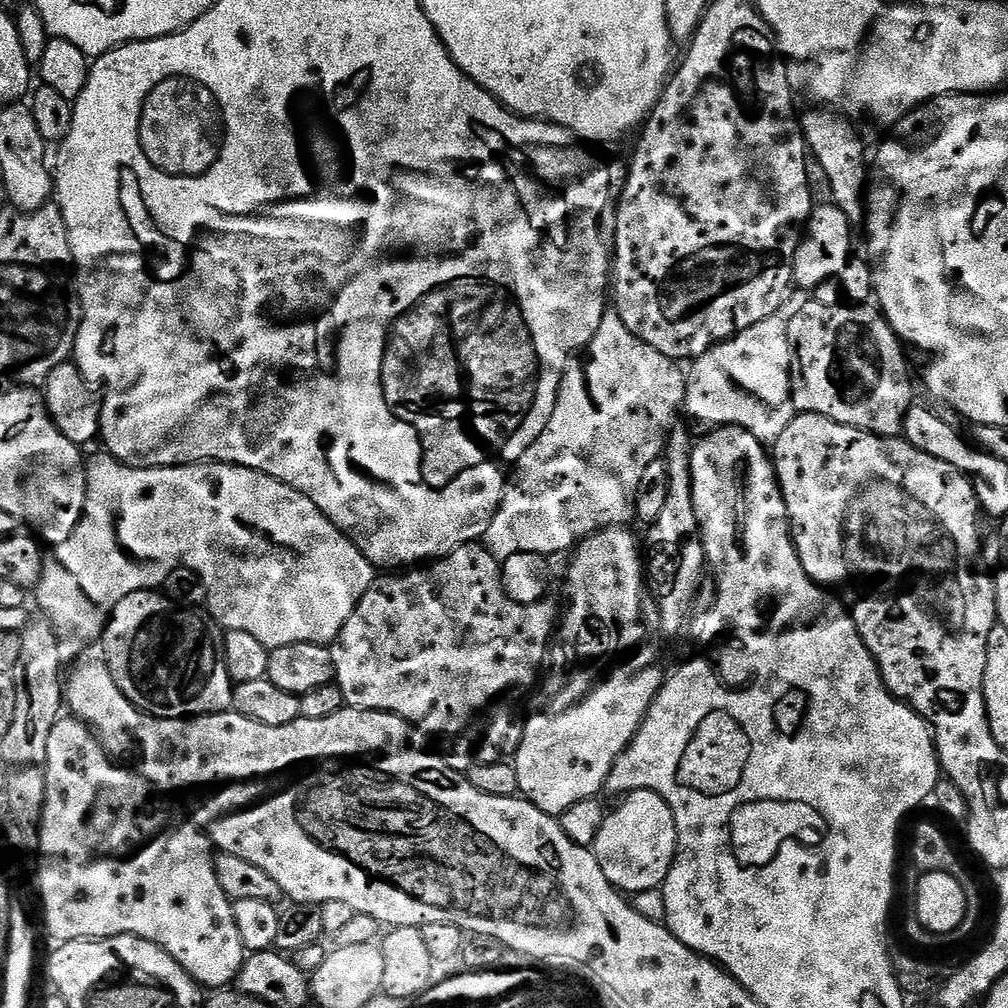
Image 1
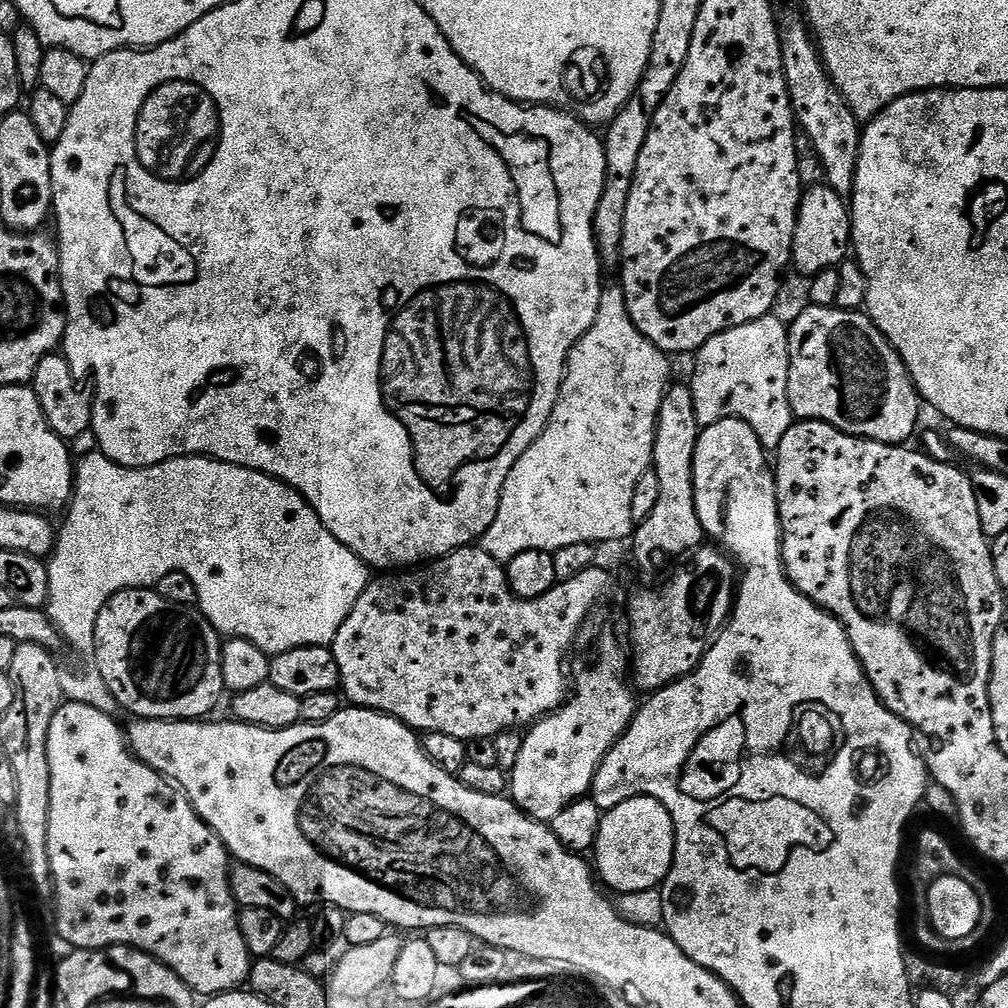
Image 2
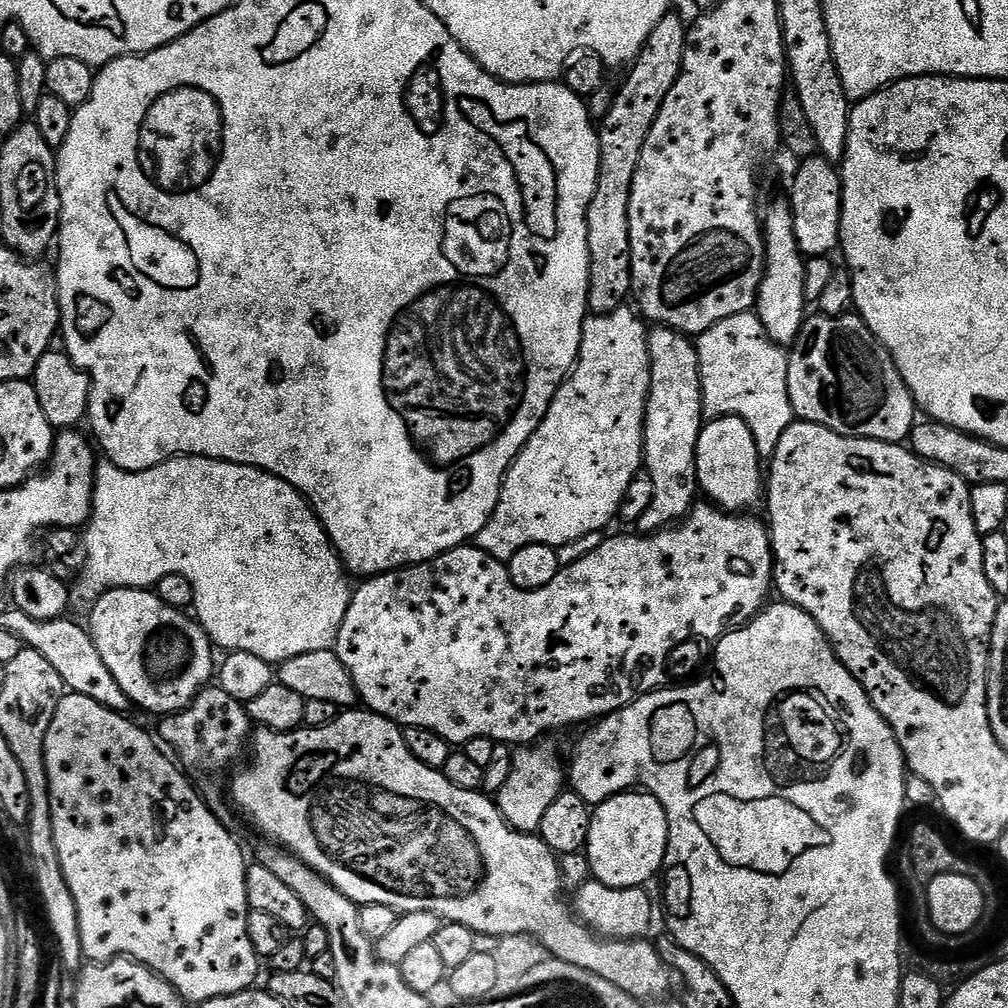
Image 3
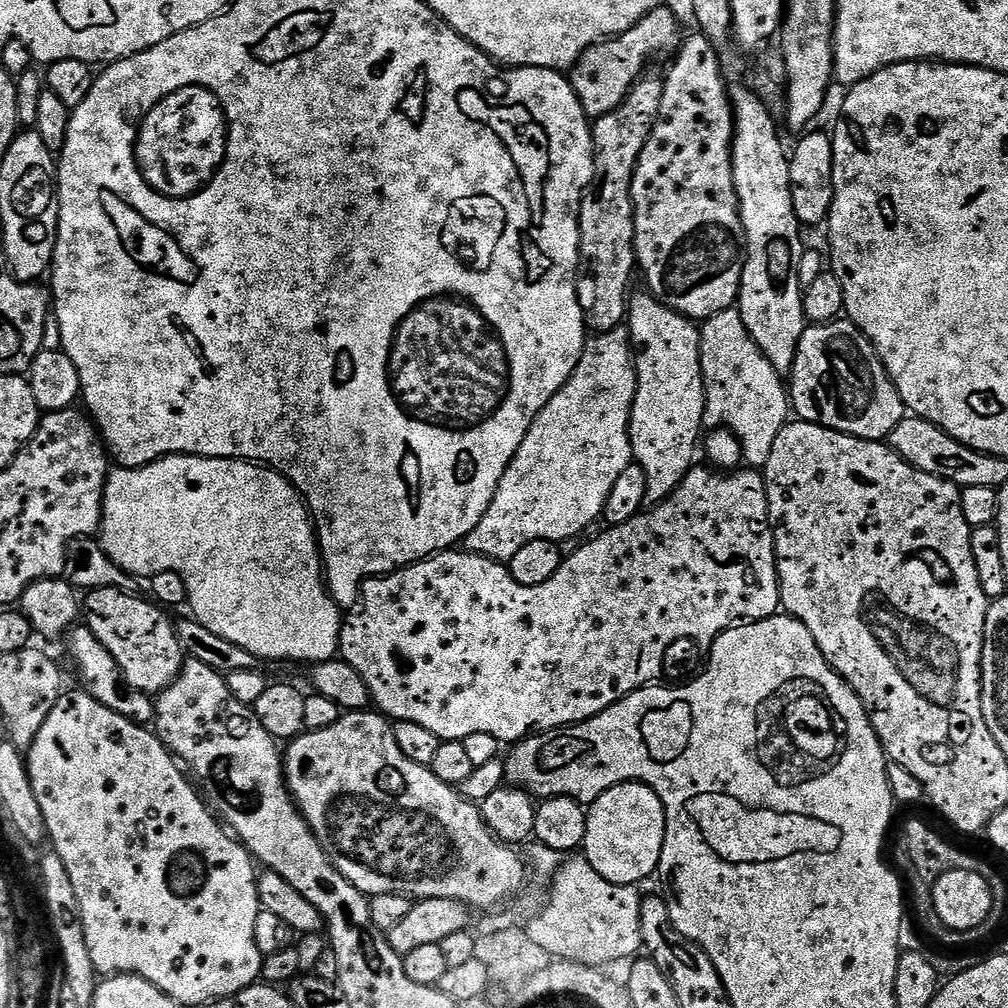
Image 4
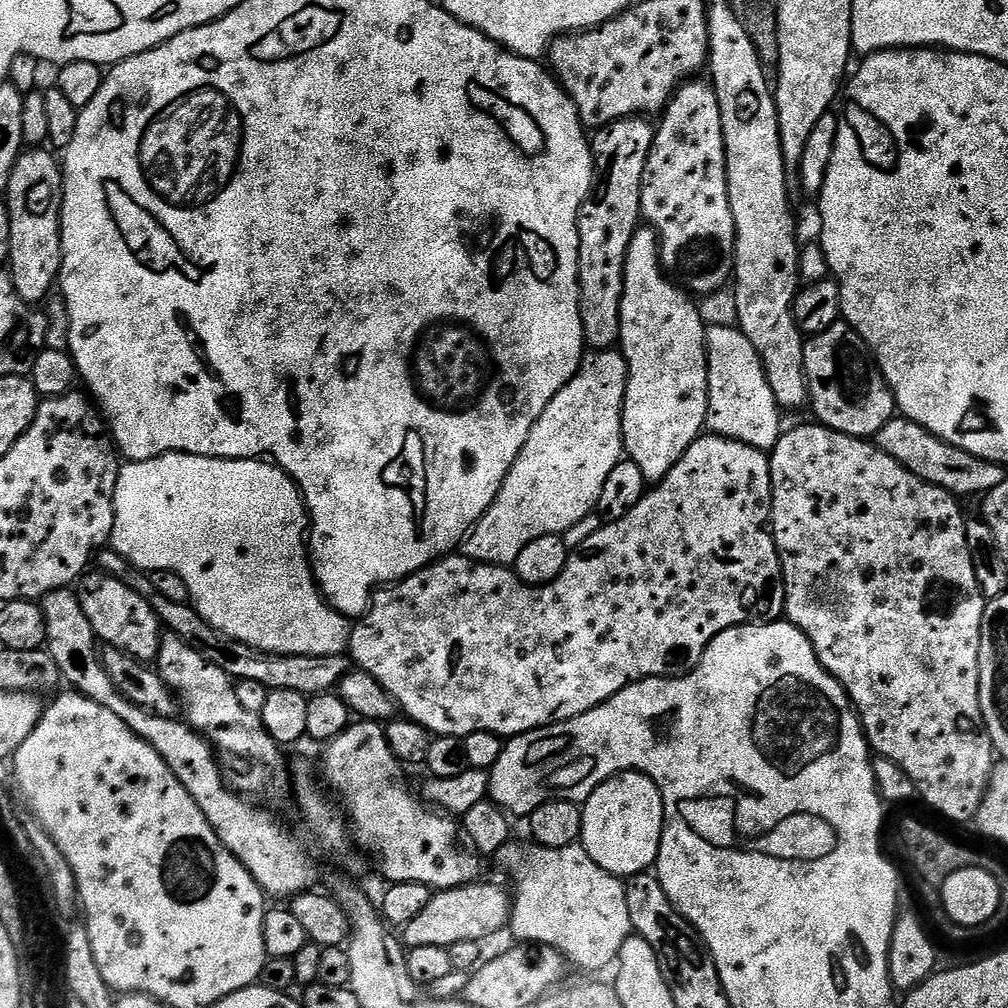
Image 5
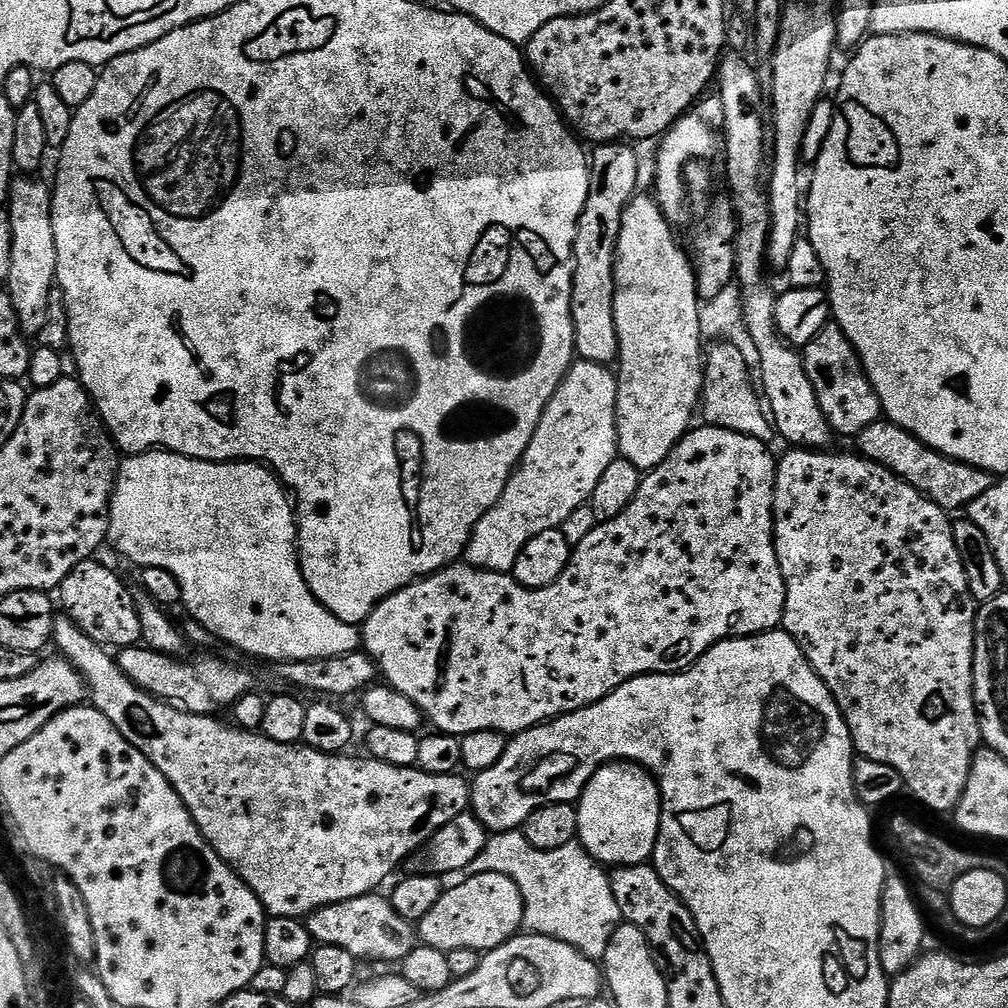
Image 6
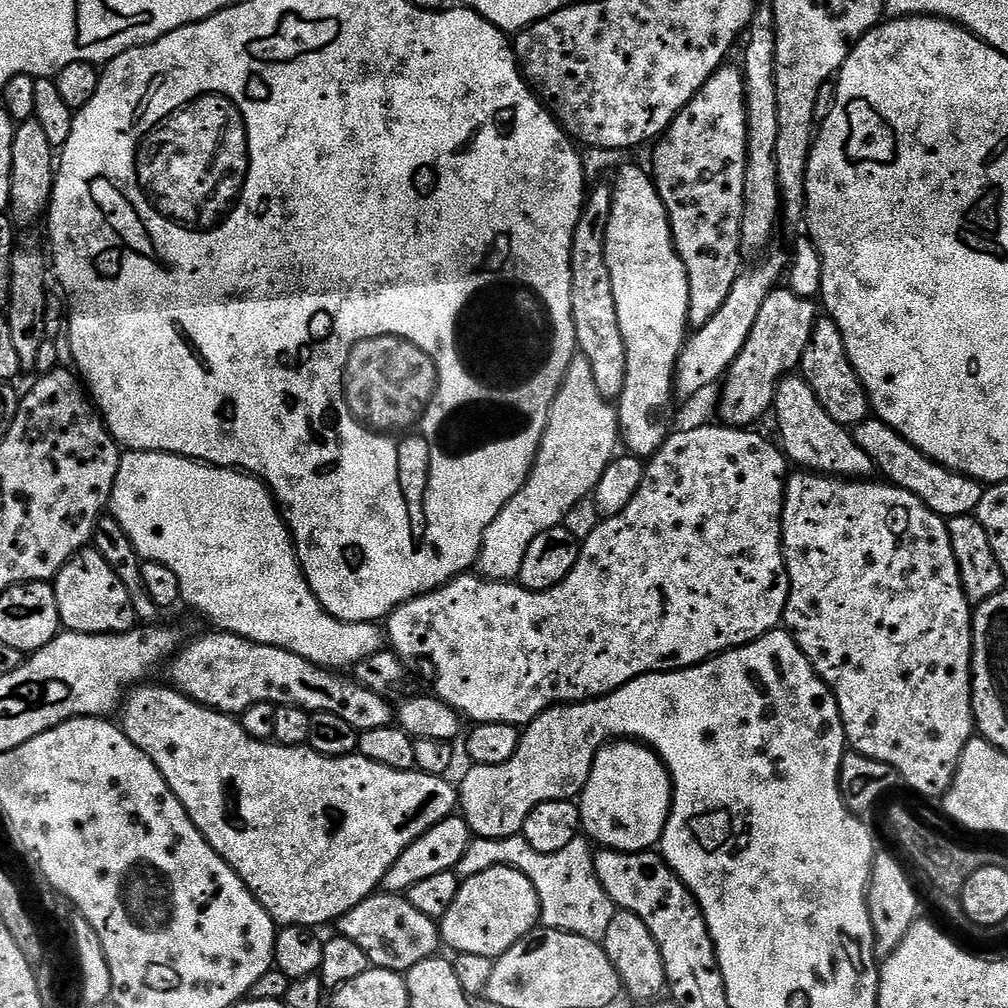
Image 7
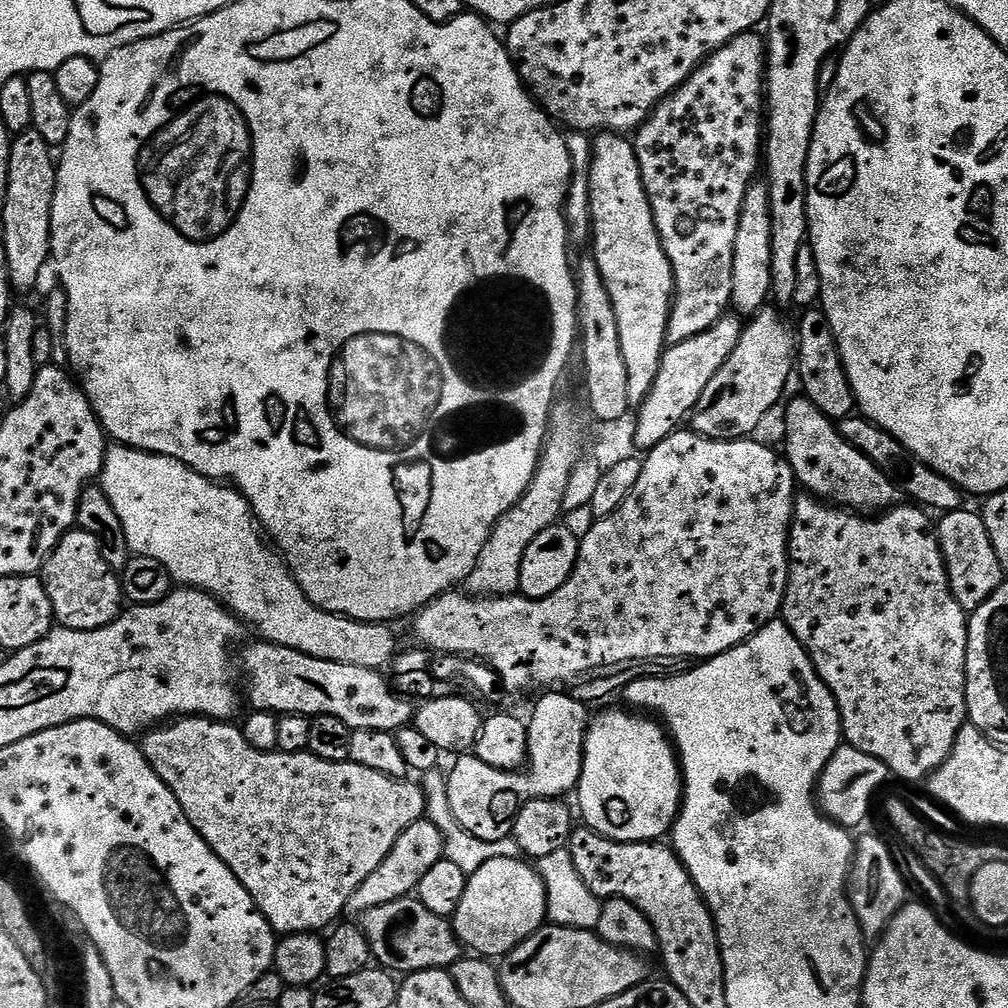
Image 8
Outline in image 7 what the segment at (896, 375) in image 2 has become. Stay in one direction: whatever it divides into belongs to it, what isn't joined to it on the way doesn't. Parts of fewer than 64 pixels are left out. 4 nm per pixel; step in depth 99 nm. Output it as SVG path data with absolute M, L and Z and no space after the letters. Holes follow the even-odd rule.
M827 318L817 319L810 334L810 342L800 359L799 371L810 386L810 390L814 390L818 402L822 402L822 410L826 410L826 414L830 414L834 422L855 426L869 419L868 393L864 391L862 382L846 354L842 334L834 321Z

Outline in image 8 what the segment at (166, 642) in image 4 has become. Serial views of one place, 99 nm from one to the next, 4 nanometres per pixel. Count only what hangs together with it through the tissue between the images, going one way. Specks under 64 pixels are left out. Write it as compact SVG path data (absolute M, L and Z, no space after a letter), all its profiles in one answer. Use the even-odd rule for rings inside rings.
M79 530L67 532L42 569L52 615L61 628L98 630L114 622L122 611L120 577L102 558L98 538Z

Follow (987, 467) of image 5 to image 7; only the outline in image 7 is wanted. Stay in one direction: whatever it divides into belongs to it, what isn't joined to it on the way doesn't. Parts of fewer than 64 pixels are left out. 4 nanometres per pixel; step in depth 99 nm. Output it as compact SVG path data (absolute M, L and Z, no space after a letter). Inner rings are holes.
M869 418L851 429L854 442L862 446L866 458L870 458L873 469L877 473L881 472L883 479L887 483L898 486L914 498L918 498L934 514L945 518L953 516L970 516L975 513L978 502L982 502L982 494L985 485L979 480L962 475L961 472L952 472L946 466L934 462L918 446L906 442L902 434L898 434L893 428L882 423L879 418Z

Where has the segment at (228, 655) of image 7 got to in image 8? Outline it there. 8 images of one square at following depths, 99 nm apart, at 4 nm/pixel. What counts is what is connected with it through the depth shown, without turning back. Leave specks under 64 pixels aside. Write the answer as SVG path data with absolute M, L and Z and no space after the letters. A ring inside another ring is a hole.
M259 643L250 645L244 652L248 700L255 711L309 718L333 716L353 730L382 730L393 734L413 723L413 701L393 691L383 671L314 658L286 646Z

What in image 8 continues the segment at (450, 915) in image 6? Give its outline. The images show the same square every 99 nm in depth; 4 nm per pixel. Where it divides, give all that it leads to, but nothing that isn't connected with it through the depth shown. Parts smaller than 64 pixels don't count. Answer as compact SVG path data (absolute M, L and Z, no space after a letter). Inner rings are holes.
M494 858L468 877L466 894L462 894L462 902L458 902L458 910L451 922L457 940L465 949L473 948L476 951L473 953L484 958L503 958L539 928L545 927L547 915L548 895L539 871L524 858Z

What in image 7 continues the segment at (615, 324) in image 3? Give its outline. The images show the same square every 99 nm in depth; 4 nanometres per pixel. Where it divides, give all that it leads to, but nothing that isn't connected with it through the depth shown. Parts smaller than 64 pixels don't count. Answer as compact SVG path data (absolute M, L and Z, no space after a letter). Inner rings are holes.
M577 354L570 362L560 392L550 406L548 425L540 439L540 449L536 452L536 460L532 464L532 472L528 480L518 490L518 494L514 494L514 498L510 498L510 502L502 506L498 518L494 518L490 526L486 526L480 553L474 565L475 571L483 579L512 582L519 577L522 558L526 558L526 550L533 538L542 534L542 530L561 527L565 523L564 519L567 518L568 511L575 504L580 504L583 500L585 503L591 497L592 491L596 489L598 478L602 478L602 470L606 470L608 463L617 455L616 444L618 448L619 434L620 422L617 409L608 400L602 398L602 394L598 394L598 386L594 383L594 372L590 370L590 362L586 362L583 356Z

